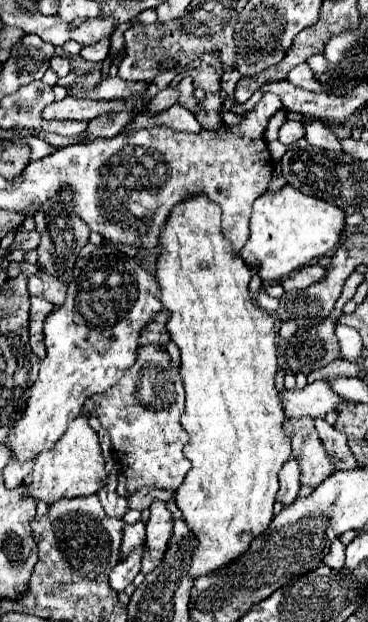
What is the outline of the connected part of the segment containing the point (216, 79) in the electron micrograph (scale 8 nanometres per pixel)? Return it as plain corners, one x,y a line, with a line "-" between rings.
200,62
196,66
196,76
194,76
194,86
202,88
206,94
218,94
220,92
220,74
214,66

